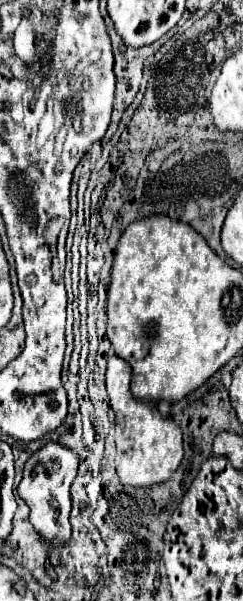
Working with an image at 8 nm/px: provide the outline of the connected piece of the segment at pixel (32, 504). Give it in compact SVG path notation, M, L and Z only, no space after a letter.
M46 444L42 450L32 454L24 466L24 478L18 486L18 494L28 504L30 524L34 526L38 538L46 546L62 548L64 544L70 542L72 536L70 486L76 480L76 472L78 472L78 456L60 444Z

